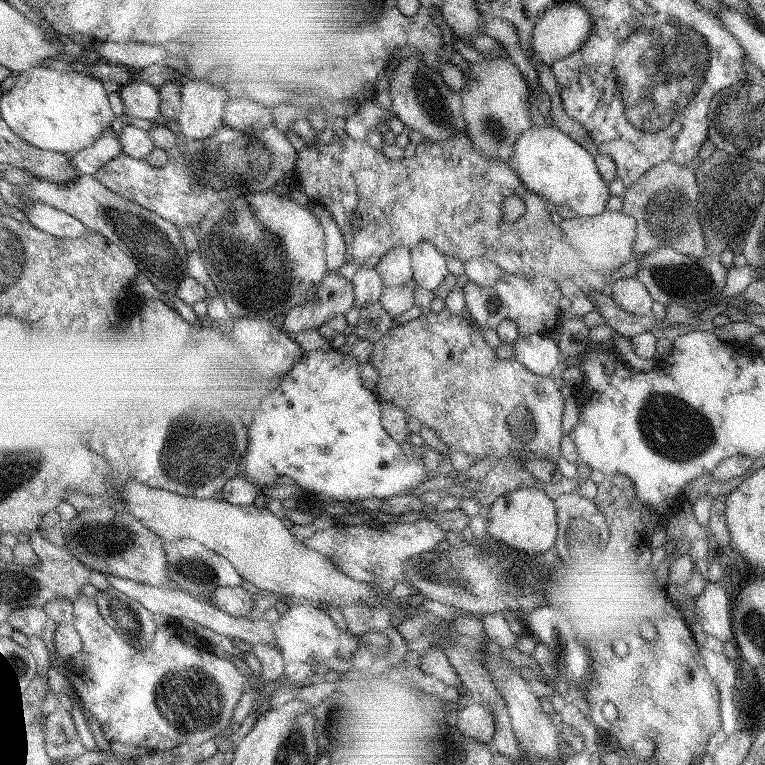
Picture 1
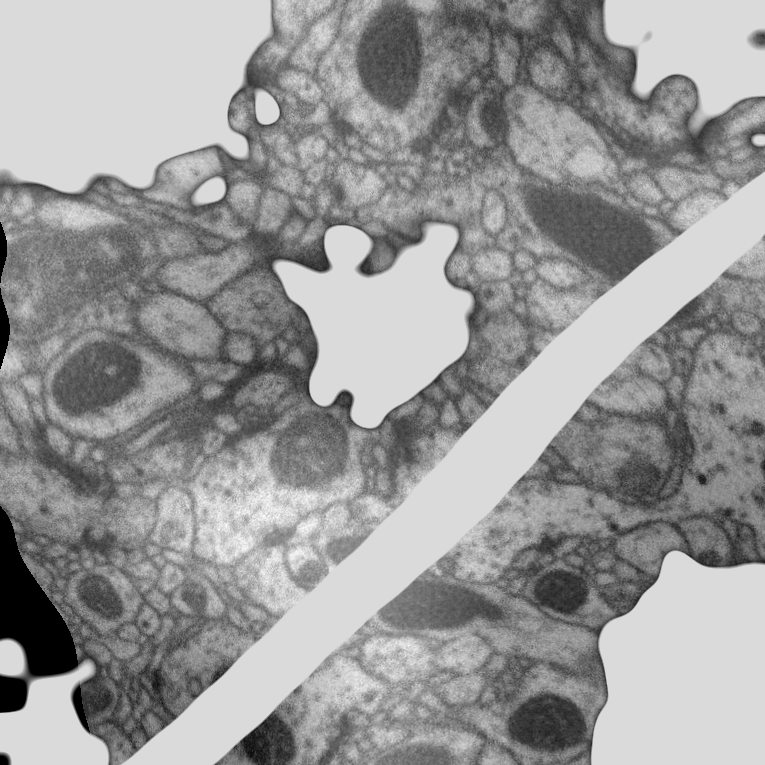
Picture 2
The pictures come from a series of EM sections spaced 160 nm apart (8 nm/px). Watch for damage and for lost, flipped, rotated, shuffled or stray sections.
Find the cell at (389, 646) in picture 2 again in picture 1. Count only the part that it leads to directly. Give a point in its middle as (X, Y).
(237, 601)

